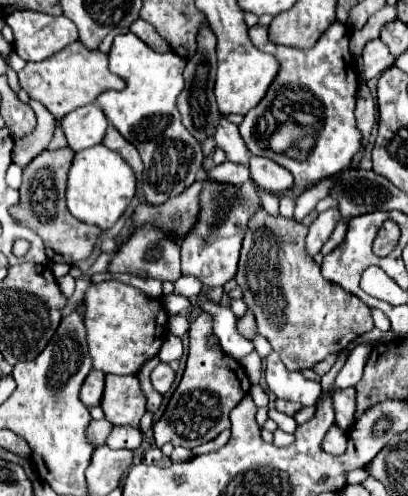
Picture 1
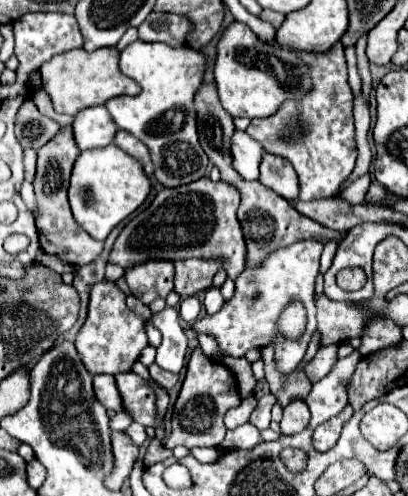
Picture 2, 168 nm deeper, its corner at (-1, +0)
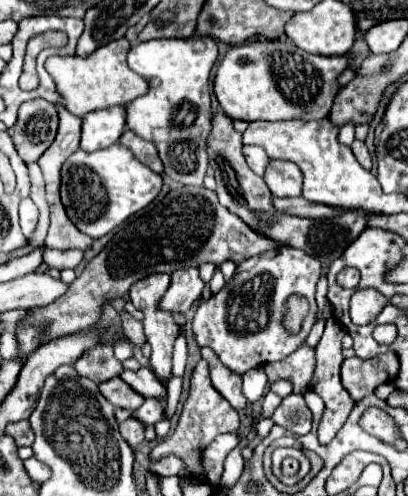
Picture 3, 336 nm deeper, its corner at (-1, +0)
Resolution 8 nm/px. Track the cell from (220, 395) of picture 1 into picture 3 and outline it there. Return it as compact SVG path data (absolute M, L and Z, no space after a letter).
M200 359L200 363L196 365L192 377L190 377L190 391L188 391L188 397L184 401L184 407L182 407L182 413L180 413L180 419L178 419L178 425L172 433L172 437L166 437L162 439L150 453L150 459L160 459L164 455L178 455L188 471L200 479L206 479L204 473L202 473L202 467L200 467L200 453L206 445L210 445L214 441L216 435L222 435L222 433L230 433L230 431L236 431L240 425L240 419L238 419L238 411L222 397L218 395L218 391L214 391L214 385L210 383L210 375L208 375L208 363L204 359Z

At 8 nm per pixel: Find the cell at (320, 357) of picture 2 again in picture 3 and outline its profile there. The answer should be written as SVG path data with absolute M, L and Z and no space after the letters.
M330 317L330 319L326 321L324 335L322 335L320 343L318 343L316 349L314 349L314 351L316 351L316 369L314 369L314 377L312 377L312 381L310 381L310 387L312 387L312 389L324 399L324 403L326 403L324 417L322 417L322 421L320 421L320 427L318 427L318 441L320 441L322 445L328 445L328 443L334 439L334 435L336 435L338 429L344 425L346 417L350 415L350 411L352 411L352 407L354 407L354 399L346 393L346 389L344 389L342 383L340 383L340 365L342 365L342 361L344 361L340 339L342 339L344 335L346 335L346 331L344 331L344 327L340 325L340 321L334 319L334 317Z

